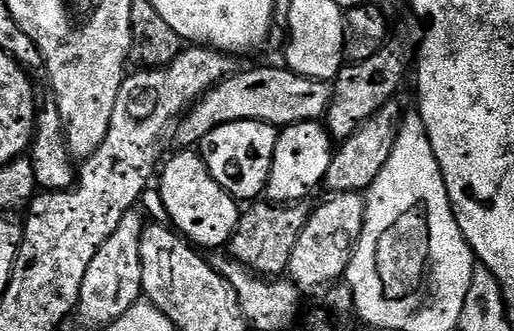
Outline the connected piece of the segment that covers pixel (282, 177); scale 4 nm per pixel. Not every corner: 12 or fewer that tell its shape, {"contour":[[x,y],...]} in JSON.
{"contour":[[281,127],[265,197],[298,204],[325,183],[330,131]]}

